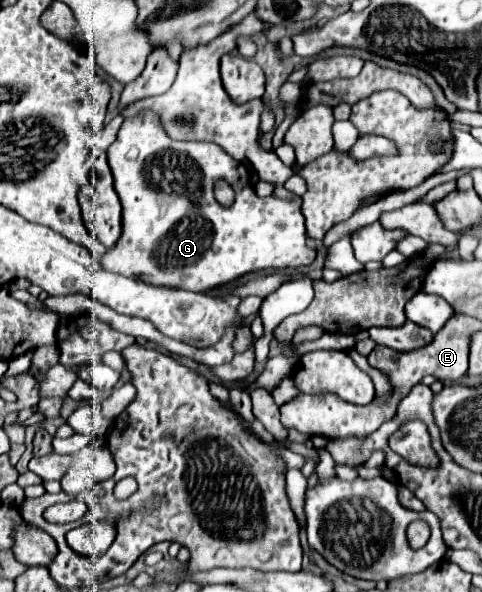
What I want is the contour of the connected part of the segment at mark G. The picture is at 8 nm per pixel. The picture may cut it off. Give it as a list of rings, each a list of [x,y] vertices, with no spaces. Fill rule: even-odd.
[[[142,111],[136,117],[124,119],[116,143],[108,149],[108,163],[114,173],[114,189],[122,203],[122,235],[116,245],[98,259],[106,271],[158,287],[214,291],[252,271],[298,269],[314,261],[314,251],[304,243],[306,231],[304,215],[300,213],[300,197],[258,199],[244,163],[228,157],[224,149],[212,143],[170,139],[154,111]],[[216,179],[226,179],[236,193],[236,201],[228,209],[214,201],[212,185]]]

